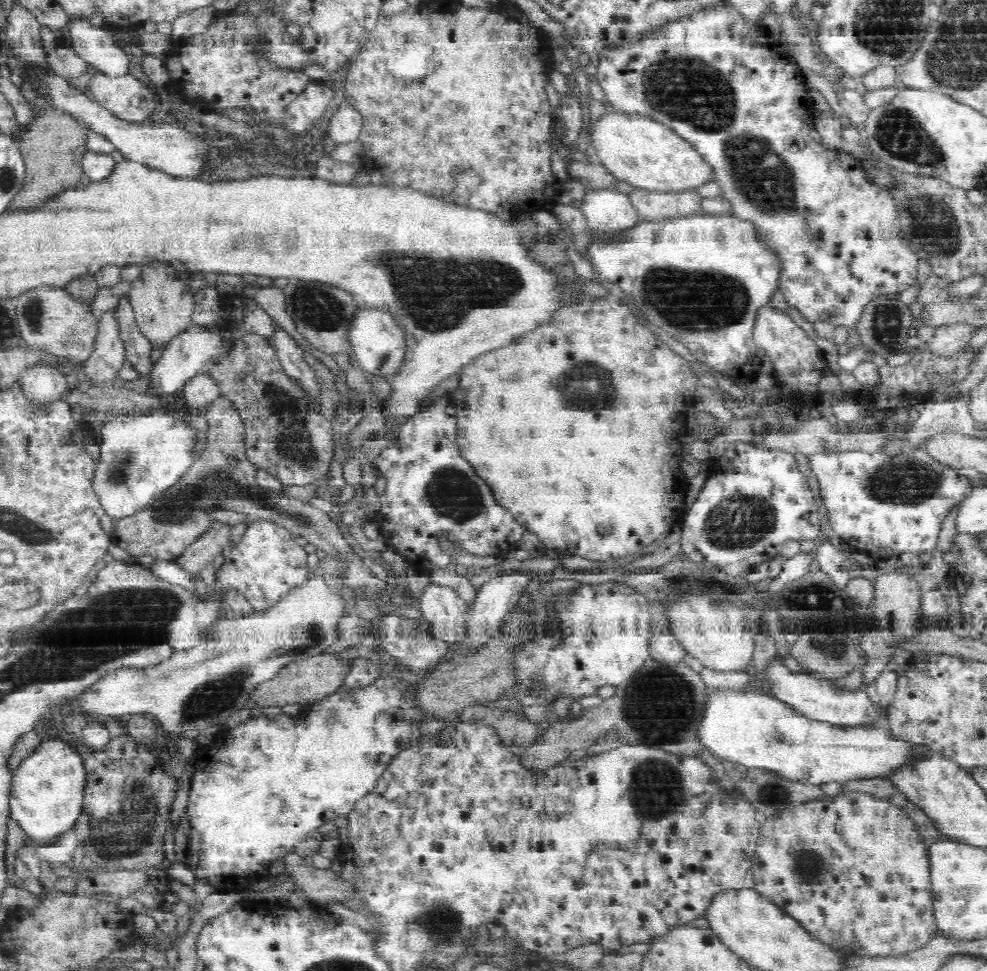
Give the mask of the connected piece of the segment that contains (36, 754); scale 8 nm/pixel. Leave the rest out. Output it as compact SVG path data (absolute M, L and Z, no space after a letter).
M60 738L42 741L40 746L30 756L24 758L16 770L13 770L11 817L17 820L19 826L26 831L29 841L49 842L76 824L83 806L84 772L82 757L74 751L70 744L64 743Z

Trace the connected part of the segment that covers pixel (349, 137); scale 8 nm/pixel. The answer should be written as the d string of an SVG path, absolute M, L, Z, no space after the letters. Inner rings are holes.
M346 100L342 101L330 119L328 142L335 145L358 139L363 122L362 113L355 105Z

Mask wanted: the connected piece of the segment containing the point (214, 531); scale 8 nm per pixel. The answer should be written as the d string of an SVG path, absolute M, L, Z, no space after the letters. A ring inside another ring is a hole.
M212 521L198 538L188 544L184 552L175 560L190 573L199 573L206 565L222 553L222 548L230 543L234 524Z

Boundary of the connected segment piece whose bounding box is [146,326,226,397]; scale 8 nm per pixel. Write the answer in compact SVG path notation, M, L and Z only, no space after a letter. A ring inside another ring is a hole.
M188 327L182 335L175 336L166 347L162 349L162 355L158 360L151 363L148 370L148 388L146 392L160 397L166 395L179 395L184 385L192 376L204 371L212 359L226 346L219 333L202 331L198 327Z

